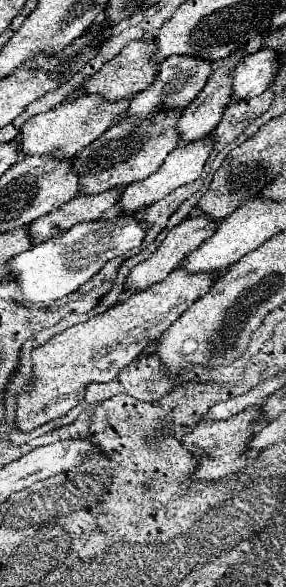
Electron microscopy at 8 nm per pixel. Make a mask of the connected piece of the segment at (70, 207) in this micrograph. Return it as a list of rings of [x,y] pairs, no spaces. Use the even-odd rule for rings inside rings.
[[[124,186],[112,188],[108,192],[100,194],[78,194],[76,198],[68,200],[60,208],[52,210],[50,214],[34,220],[30,224],[30,236],[34,242],[44,242],[52,236],[58,236],[60,232],[66,232],[76,222],[82,220],[98,220],[106,210],[110,210],[114,204],[118,204],[120,194],[124,192]]]

